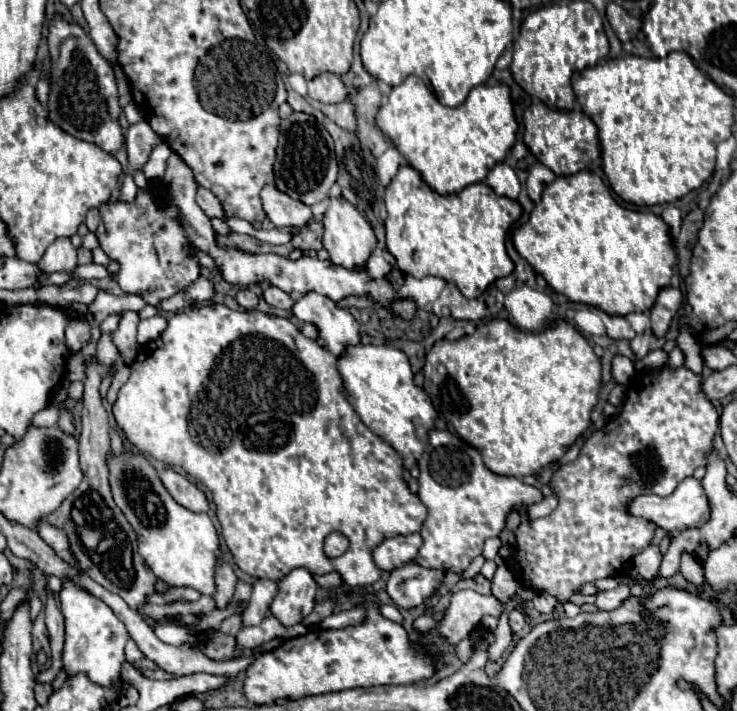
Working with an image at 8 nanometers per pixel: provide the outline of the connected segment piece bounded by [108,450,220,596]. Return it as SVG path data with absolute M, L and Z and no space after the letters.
M124 450L122 454L110 452L108 456L108 472L110 472L110 488L114 502L118 508L124 512L126 520L134 528L134 532L140 536L138 538L138 552L150 566L150 570L162 578L170 586L190 586L196 588L202 594L214 594L214 566L216 558L220 556L220 538L218 532L210 520L208 514L196 514L186 508L182 508L170 492L166 492L166 486L162 484L156 468L150 464L150 460L144 454Z

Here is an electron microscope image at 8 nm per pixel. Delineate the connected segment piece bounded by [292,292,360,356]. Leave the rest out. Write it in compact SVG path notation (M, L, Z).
M308 292L306 296L298 298L292 312L300 322L312 322L318 326L320 338L326 342L324 346L334 356L340 356L348 344L360 342L358 322L354 316L318 292Z

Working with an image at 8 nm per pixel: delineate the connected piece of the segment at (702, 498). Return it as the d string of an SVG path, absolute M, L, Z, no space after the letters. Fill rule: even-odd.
M686 478L684 482L678 484L678 488L662 498L662 496L638 496L628 504L630 514L642 516L652 520L656 526L668 530L668 532L676 532L676 530L686 530L686 528L698 528L702 524L706 524L706 520L710 520L710 504L708 504L708 496L700 484L700 480L696 478Z

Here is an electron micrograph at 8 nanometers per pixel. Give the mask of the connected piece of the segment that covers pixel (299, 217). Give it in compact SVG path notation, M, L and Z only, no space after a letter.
M274 186L260 192L266 216L276 228L304 228L312 220L312 208L300 200L292 200Z

